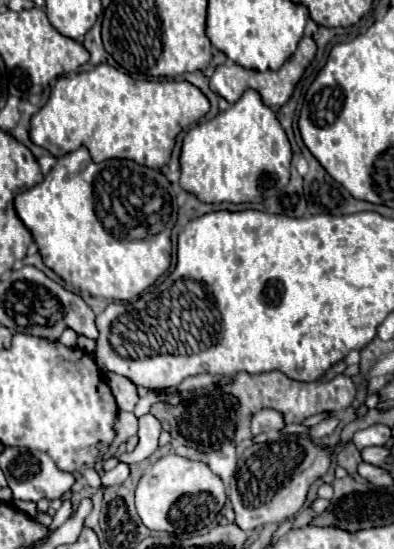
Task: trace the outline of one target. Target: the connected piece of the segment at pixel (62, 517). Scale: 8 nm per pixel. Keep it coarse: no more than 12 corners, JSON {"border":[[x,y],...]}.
{"border":[[64,500],[60,510],[54,514],[52,526],[62,524],[72,516],[72,502]]}

